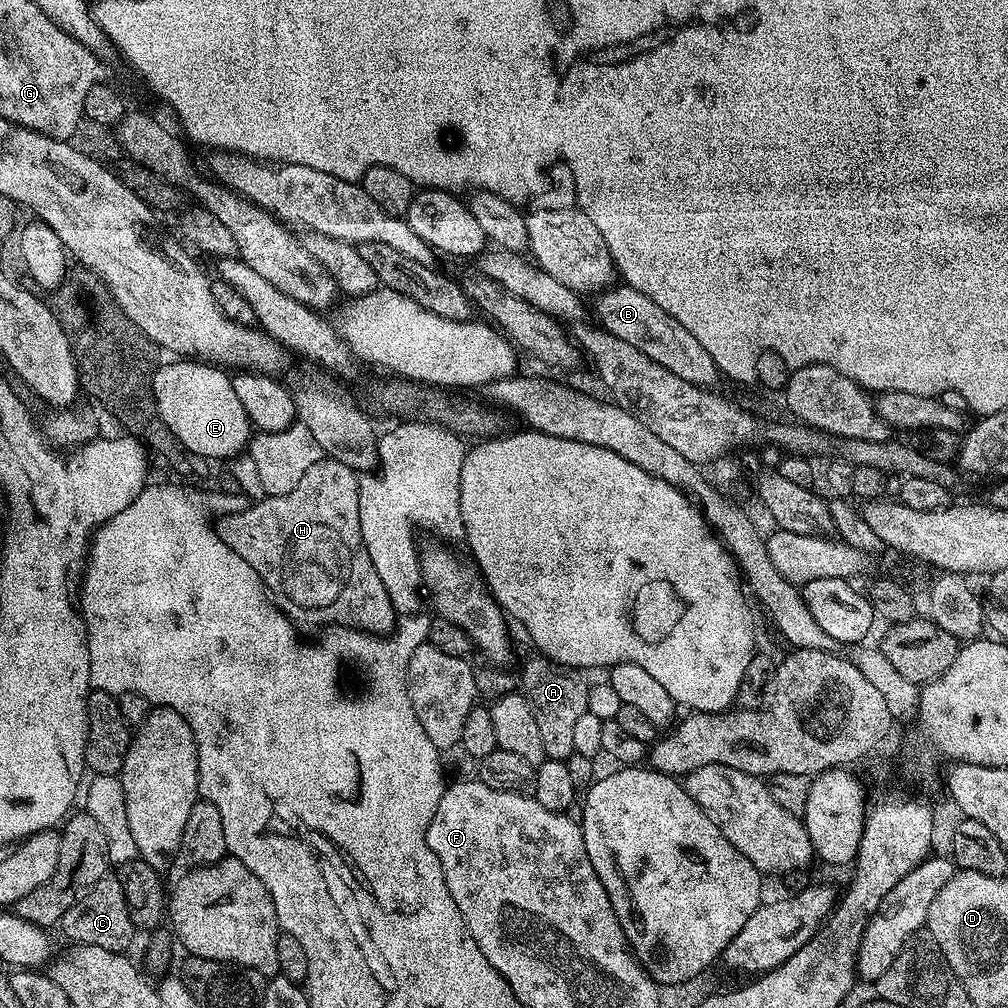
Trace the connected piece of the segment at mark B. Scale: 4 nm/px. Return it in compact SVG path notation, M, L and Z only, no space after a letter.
M625 284L605 289L596 299L597 323L608 333L637 347L651 361L658 362L683 381L707 388L715 385L713 383L719 378L720 371L711 358L708 347L699 345L698 338L686 330L676 318L671 318L653 299Z

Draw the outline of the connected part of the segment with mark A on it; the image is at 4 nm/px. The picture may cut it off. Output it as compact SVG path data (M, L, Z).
M532 656L523 664L521 693L526 697L537 719L541 732L545 757L566 761L574 753L574 729L582 714L588 711L587 696L590 687L579 669L568 668L564 664L554 663L547 657Z

